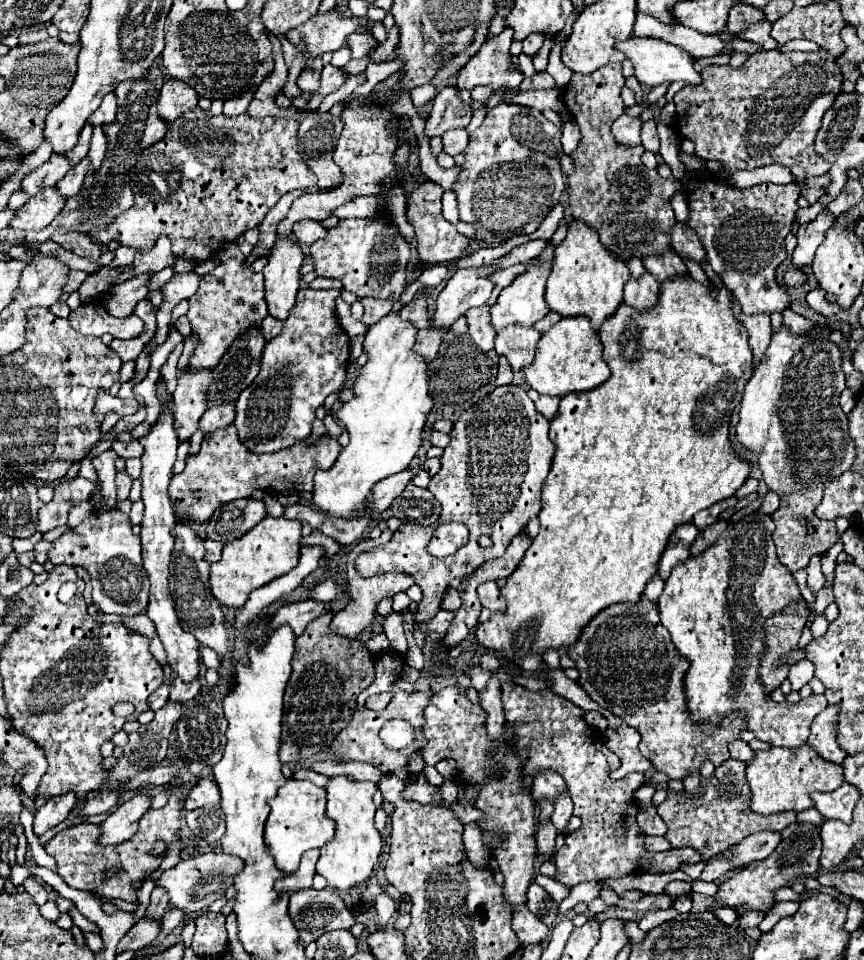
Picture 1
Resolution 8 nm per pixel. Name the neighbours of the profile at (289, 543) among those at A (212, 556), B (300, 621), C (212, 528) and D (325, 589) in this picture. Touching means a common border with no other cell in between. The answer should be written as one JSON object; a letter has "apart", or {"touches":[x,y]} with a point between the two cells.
{"A":{"touches":[220,555]},"B":"apart","C":{"touches":[247,531]},"D":"apart"}

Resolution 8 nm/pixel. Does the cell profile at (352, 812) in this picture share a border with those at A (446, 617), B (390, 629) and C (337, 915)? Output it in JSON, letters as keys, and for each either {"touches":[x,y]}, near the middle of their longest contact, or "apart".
{"A":"apart","B":"apart","C":{"touches":[333,889]}}

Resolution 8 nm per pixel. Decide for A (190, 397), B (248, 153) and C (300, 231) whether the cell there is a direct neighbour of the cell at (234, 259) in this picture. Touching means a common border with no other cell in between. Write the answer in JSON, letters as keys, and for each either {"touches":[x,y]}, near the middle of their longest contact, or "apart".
{"A":{"touches":[191,355]},"B":{"touches":[221,245]},"C":"apart"}

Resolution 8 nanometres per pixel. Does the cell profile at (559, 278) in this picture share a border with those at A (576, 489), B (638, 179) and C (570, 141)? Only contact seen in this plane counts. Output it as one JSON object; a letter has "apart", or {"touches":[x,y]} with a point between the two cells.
{"A":{"touches":[609,316]},"B":{"touches":[599,238]},"C":"apart"}

